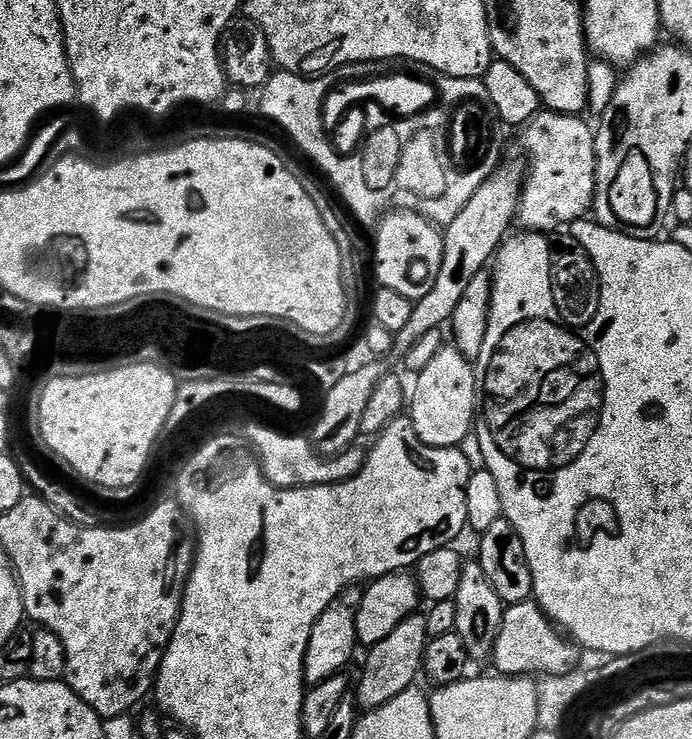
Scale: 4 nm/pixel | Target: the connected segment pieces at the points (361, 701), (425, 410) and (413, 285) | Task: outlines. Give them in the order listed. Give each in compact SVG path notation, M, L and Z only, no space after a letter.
M417 614L406 618L406 622L398 622L396 629L387 638L371 645L367 649L368 657L364 660L364 673L360 676L360 685L357 688L355 685L354 688L354 696L359 707L364 710L377 708L390 702L390 698L398 698L402 690L413 687L417 683L416 675L421 675L424 652L428 648L429 639L426 615Z
M445 346L434 362L415 377L416 389L410 392L410 419L418 438L426 446L455 448L473 431L478 416L476 370L455 346Z
M403 210L389 211L379 224L380 229L376 232L376 276L380 279L379 287L398 290L398 294L414 302L426 298L426 294L434 290L438 270L442 270L444 238L441 229L417 212Z

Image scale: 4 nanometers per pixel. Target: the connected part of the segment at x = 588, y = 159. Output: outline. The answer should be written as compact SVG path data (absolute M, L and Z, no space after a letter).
M547 110L541 111L540 115L535 116L530 123L523 129L524 132L524 152L528 155L526 179L524 182L524 190L520 193L520 211L518 213L518 224L521 229L529 232L538 232L541 234L551 233L551 228L556 228L559 224L568 224L568 226L575 225L577 220L585 219L593 211L594 201L596 199L596 132L587 124L586 121L580 120L579 115L564 116L560 112L549 112Z

